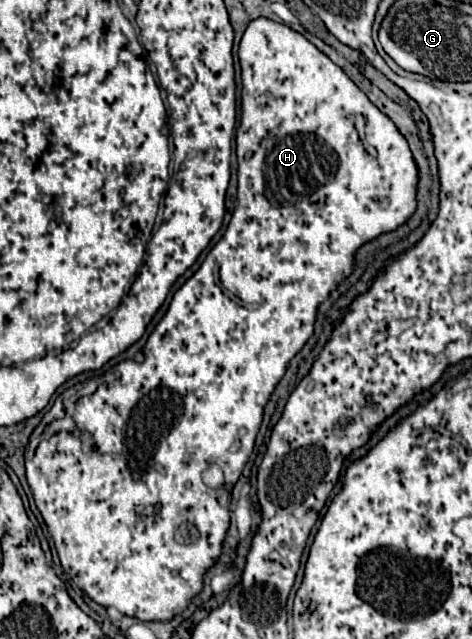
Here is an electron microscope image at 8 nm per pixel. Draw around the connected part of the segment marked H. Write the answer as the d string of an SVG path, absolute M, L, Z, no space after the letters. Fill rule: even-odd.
M256 18L256 20L252 20L252 22L248 24L248 28L246 28L246 32L244 32L244 36L242 36L242 40L240 40L238 58L240 58L240 68L242 68L242 118L240 118L240 126L238 126L235 131L236 157L238 163L237 197L236 208L234 208L232 220L230 220L230 224L228 224L228 228L226 228L222 240L210 250L210 254L206 256L206 260L202 262L202 266L200 266L200 268L198 268L198 270L196 270L196 272L176 290L176 294L172 296L172 302L170 302L170 306L168 306L168 310L166 310L166 316L162 316L162 320L156 324L156 328L154 328L152 334L148 336L146 346L142 348L144 360L142 360L142 362L124 360L124 362L122 362L120 378L116 378L116 380L112 380L112 382L100 382L98 388L96 388L92 394L82 394L82 392L80 392L86 384L76 384L74 388L68 388L64 394L60 394L60 396L56 398L54 406L50 408L50 412L46 412L44 418L42 418L42 422L38 424L36 432L42 434L42 440L40 440L36 452L34 452L32 462L26 462L26 478L28 478L30 490L32 490L34 502L36 502L38 510L40 510L40 514L42 514L46 526L48 526L48 532L50 532L50 536L52 536L52 540L54 540L54 546L56 546L56 552L58 552L58 556L60 556L60 564L62 564L66 576L68 576L80 590L84 590L94 602L98 602L100 606L104 606L104 608L114 606L114 608L118 608L122 614L132 616L132 618L138 618L138 620L144 620L144 622L164 622L164 620L172 620L174 614L176 614L176 610L186 610L188 604L192 602L192 598L198 596L198 594L202 592L204 574L206 574L206 572L216 564L216 560L220 558L222 542L224 542L226 532L228 532L228 526L230 526L230 490L232 490L232 486L236 484L236 480L240 478L242 468L246 466L246 462L248 462L248 458L250 458L250 454L252 454L252 450L254 450L254 440L256 440L256 434L258 434L260 424L262 424L264 406L266 406L268 398L272 396L276 384L278 384L278 382L282 380L282 376L286 374L286 368L288 368L290 360L304 348L304 344L308 342L308 338L314 334L314 322L316 322L318 306L330 296L332 290L336 290L336 286L338 286L342 280L346 280L346 278L352 274L352 270L354 270L354 256L356 256L358 248L360 248L362 244L366 244L366 242L370 242L370 240L382 236L382 234L394 232L398 226L402 226L404 222L408 222L410 216L416 212L416 204L418 204L418 200L416 200L416 192L418 192L418 166L416 166L416 160L414 160L414 156L412 156L412 152L410 152L408 140L398 132L396 124L394 124L386 114L382 114L382 112L368 100L368 96L366 96L366 94L346 76L346 72L344 72L342 68L338 68L324 52L320 52L304 34L300 34L300 32L296 32L296 30L292 30L292 28L288 28L286 24L280 24L280 22L274 22L274 20L268 20L268 18ZM68 396L72 396L72 400L74 400L74 408L72 408L70 412L66 412L66 408L64 408L64 398L68 398ZM68 416L70 416L72 424L66 422L66 428L64 428L64 424L60 424L60 422L62 422L64 418L68 418ZM212 462L218 462L220 468L222 468L224 474L226 474L224 492L222 492L222 490L210 490L210 488L202 482L202 470L204 470L208 464L212 464Z

